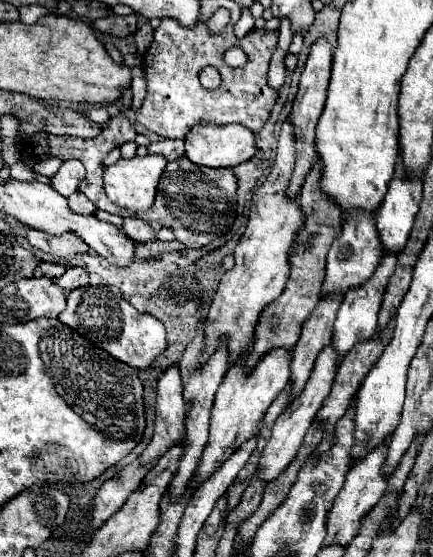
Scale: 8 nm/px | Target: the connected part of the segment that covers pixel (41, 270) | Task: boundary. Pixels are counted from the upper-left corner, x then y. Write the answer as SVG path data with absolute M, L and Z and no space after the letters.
M40 263L34 269L34 277L50 277L50 279L58 279L64 275L64 267L62 265L52 265L52 263Z

